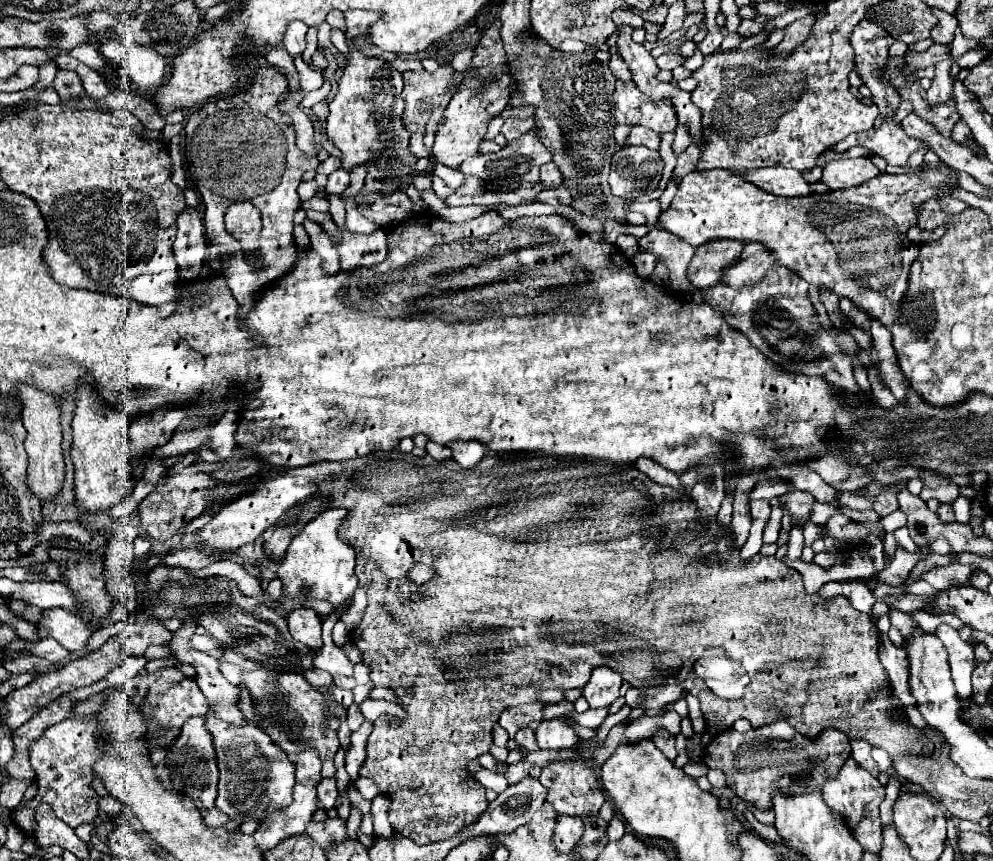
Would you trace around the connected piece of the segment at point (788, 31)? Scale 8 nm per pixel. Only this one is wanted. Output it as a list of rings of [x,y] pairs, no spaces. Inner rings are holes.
[[[807,15],[807,17],[803,17],[803,19],[793,21],[791,25],[787,25],[787,27],[783,29],[785,35],[783,35],[781,43],[777,43],[777,45],[773,47],[773,51],[777,51],[779,55],[789,55],[789,51],[795,51],[795,49],[797,49],[797,43],[803,43],[803,41],[807,39],[807,35],[809,35],[813,23],[815,23],[815,17],[813,17],[813,15]]]

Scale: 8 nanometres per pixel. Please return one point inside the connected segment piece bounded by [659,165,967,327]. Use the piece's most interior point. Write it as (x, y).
(827, 239)

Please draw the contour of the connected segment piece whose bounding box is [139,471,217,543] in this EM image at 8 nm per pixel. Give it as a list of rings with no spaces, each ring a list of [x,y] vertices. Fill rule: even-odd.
[[[179,473],[179,475],[173,475],[171,479],[165,481],[165,485],[161,485],[155,493],[151,493],[149,497],[145,497],[139,505],[139,519],[141,519],[141,527],[147,535],[151,535],[155,541],[169,541],[173,537],[169,537],[167,533],[171,533],[173,529],[173,535],[177,535],[183,527],[185,527],[191,520],[201,515],[205,507],[209,507],[211,503],[211,489],[217,485],[217,481],[209,475],[201,475],[201,473],[193,473],[193,475],[185,475]],[[183,513],[187,513],[186,516],[179,517]]]

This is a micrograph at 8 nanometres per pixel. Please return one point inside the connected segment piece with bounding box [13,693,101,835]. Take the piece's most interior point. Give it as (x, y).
(63, 758)

